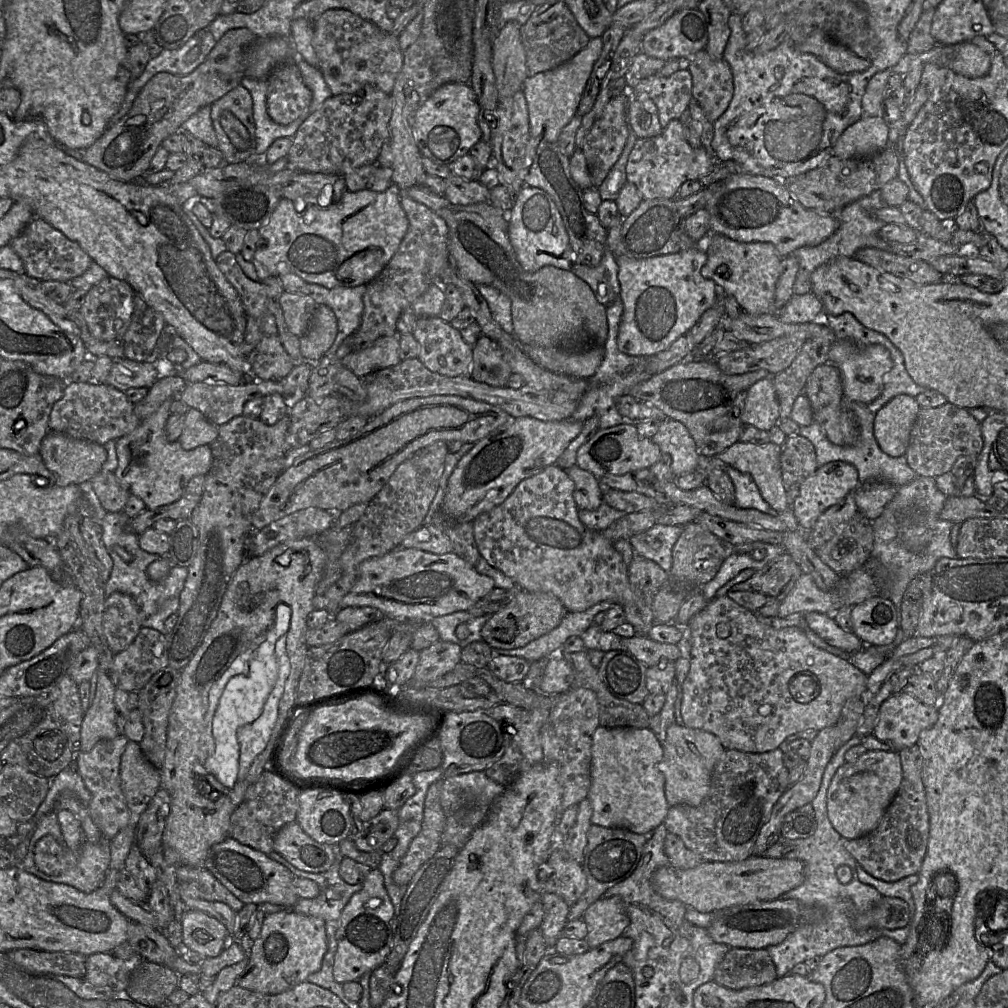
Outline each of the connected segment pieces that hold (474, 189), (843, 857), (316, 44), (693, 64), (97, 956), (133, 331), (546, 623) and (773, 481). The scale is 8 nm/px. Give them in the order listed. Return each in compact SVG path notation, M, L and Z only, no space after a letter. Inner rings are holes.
M455 174L445 179L444 196L450 204L470 205L481 202L490 202L490 190L477 178L466 180Z
M856 734L849 741L843 744L833 755L827 765L819 791L811 803L800 807L800 812L815 814L817 828L813 835L806 839L784 839L779 841L785 846L793 846L797 851L797 859L804 865L805 880L803 884L785 893L779 899L795 899L806 905L814 905L823 910L823 917L820 921L803 925L793 931L780 944L766 948L775 964L778 978L791 973L793 967L805 962L814 956L823 957L830 951L847 946L859 946L872 942L872 939L883 936L883 931L888 929L868 929L859 931L854 928L854 921L857 915L867 912L873 908L883 897L874 887L864 884L857 877L858 862L846 849L848 839L841 836L831 824L827 812L827 792L831 781L845 760L845 753L855 745L861 744L862 736ZM840 866L849 866L852 870L852 879L847 884L842 884L837 877L837 869Z
M346 9L327 10L313 24L312 45L319 61L318 69L333 95L355 93L366 84L374 85L391 95L403 65L403 52L399 46L398 36L381 30L374 23Z
M706 49L687 57L692 76L692 95L707 119L715 123L729 107L734 93L730 65L724 58L712 58Z
M110 952L95 953L86 958L84 980L94 986L107 986L116 991L125 990L132 972L144 961L140 954L123 960Z
M135 292L134 312L123 336L125 357L137 362L150 361L165 326L163 315L150 307L142 296Z
M516 589L510 602L499 612L491 615L481 629L482 640L493 650L521 648L556 628L568 610L550 593L528 592Z
M738 441L722 453L714 456L701 455L696 471L703 471L703 473L705 473L708 463L711 462L713 458L721 460L727 466L733 467L742 473L749 474L754 479L764 500L776 512L782 513L787 510L790 505L786 499L786 492L783 484L780 463L781 452L782 446L773 442L767 444L753 444Z

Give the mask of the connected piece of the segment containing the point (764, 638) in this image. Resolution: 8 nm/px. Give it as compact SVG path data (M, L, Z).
M727 595L715 597L691 618L687 626L693 638L692 660L688 675L682 685L681 716L684 726L700 729L717 736L726 750L739 750L749 753L764 753L780 748L788 736L806 730L819 731L838 723L845 702L854 697L864 696L867 691L868 675L853 666L847 660L816 647L797 627L775 629L757 619L756 613L738 605Z

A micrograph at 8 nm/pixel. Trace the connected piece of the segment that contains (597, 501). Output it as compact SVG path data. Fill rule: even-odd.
M577 464L566 470L575 483L574 499L580 510L596 510L603 502L604 486L591 472Z

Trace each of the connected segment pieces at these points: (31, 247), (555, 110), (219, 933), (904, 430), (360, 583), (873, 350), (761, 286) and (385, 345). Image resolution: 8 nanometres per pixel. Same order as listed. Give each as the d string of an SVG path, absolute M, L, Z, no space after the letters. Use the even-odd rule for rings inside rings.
M34 217L23 231L9 244L21 258L25 274L40 281L68 282L82 275L93 259L59 230L41 218Z
M591 38L587 47L569 61L552 70L526 78L523 92L527 103L531 137L547 142L558 142L562 129L577 114L584 89L602 50L602 38Z
M186 910L182 923L183 943L189 950L204 957L216 957L227 947L227 927L207 913Z
M899 394L876 414L874 435L881 450L891 457L906 454L911 429L921 406L907 394Z
M399 547L383 556L373 557L360 564L358 578L349 593L341 601L341 608L345 607L373 607L382 612L384 617L398 620L408 620L410 622L431 622L434 618L452 614L457 611L469 611L478 601L482 600L488 593L495 588L494 580L482 574L479 574L475 567L471 566L454 552L443 555L432 554L416 548Z
M836 340L829 352L829 362L833 363L840 371L844 395L851 401L871 403L883 391L883 378L888 373L893 361L889 350L881 344L872 344L858 349L849 341Z
M711 234L706 249L707 262L701 274L713 280L722 295L733 296L751 315L774 313L776 284L782 273L782 257L769 242L738 242L727 236Z
M399 335L379 338L374 344L360 350L349 352L341 359L344 367L356 376L365 378L383 368L399 364Z

